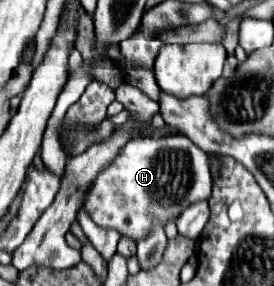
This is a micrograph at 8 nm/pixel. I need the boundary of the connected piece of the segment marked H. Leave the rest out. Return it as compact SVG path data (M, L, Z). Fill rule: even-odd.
M185 136L135 138L119 152L117 160L97 176L83 206L97 226L113 228L121 232L121 236L139 240L147 236L153 218L161 224L175 220L189 204L207 200L211 186L209 156Z

